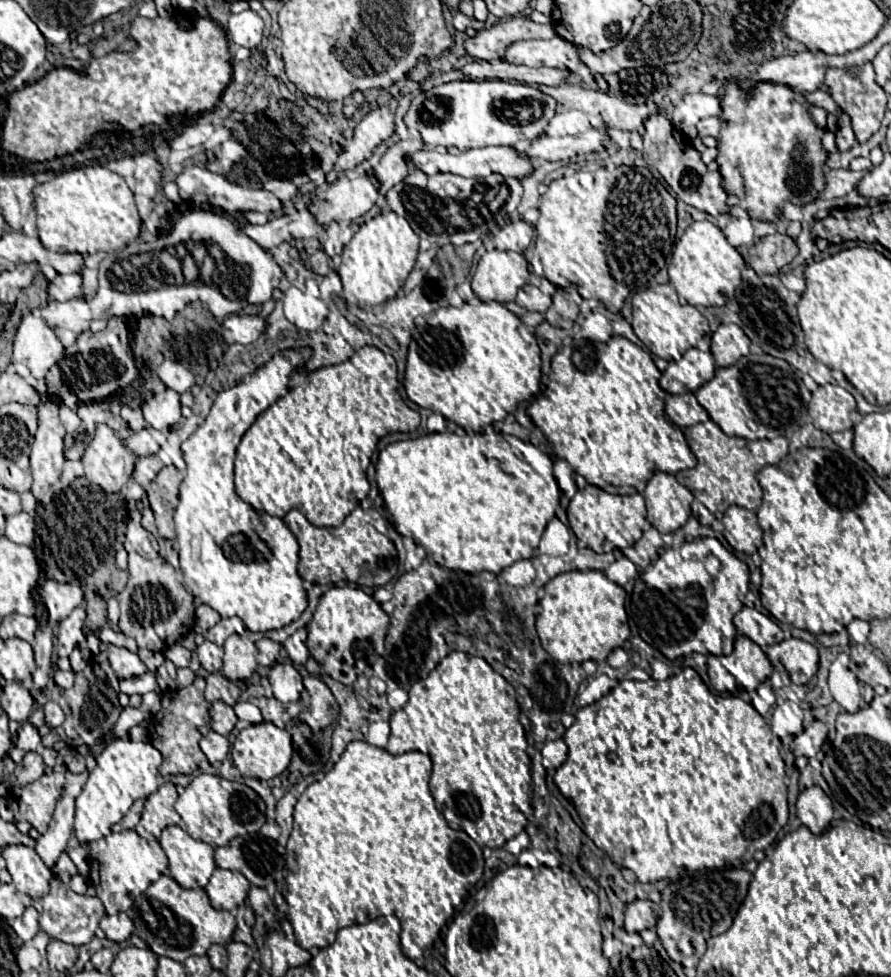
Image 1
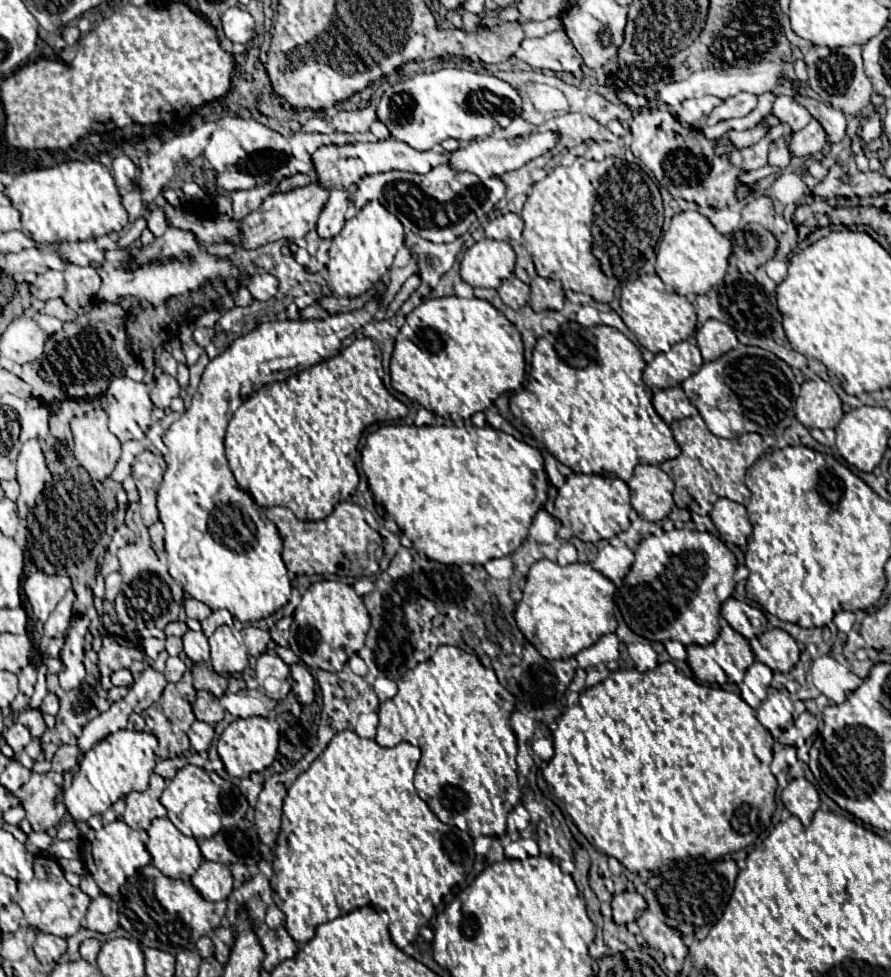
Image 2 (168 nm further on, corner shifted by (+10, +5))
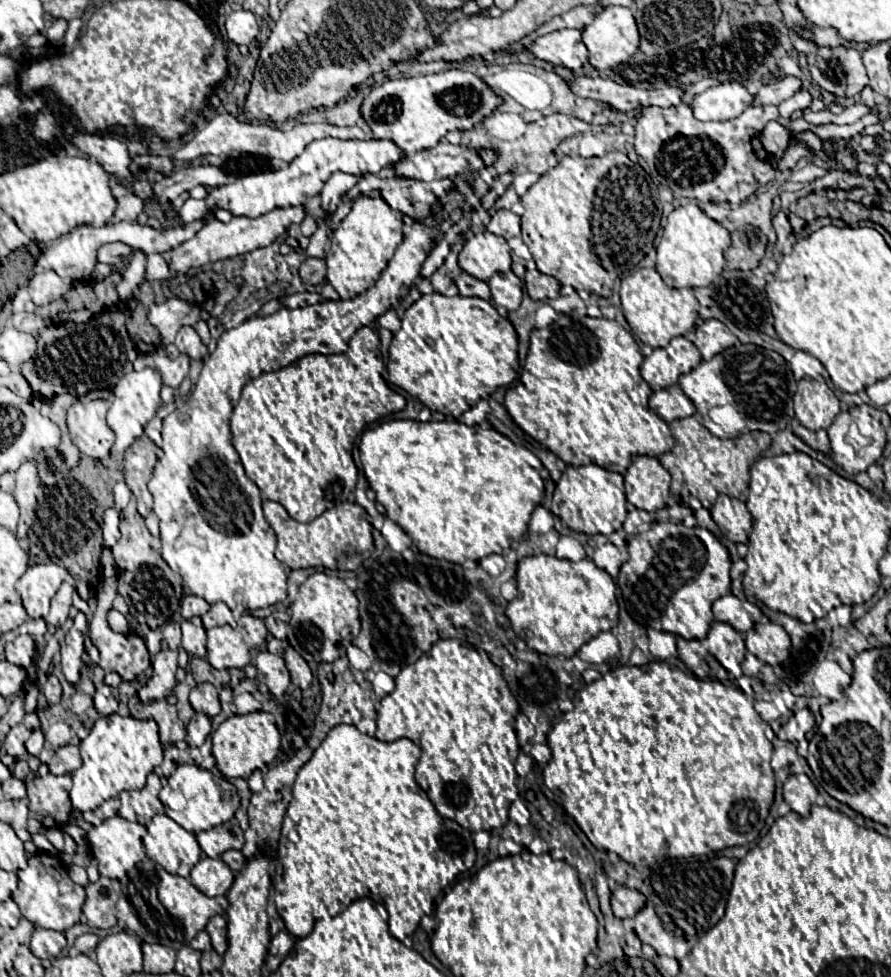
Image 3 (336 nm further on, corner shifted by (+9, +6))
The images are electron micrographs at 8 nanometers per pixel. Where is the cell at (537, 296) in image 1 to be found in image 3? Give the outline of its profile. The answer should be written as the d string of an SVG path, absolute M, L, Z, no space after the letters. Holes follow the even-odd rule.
M513 272L495 274L487 284L489 284L489 288L491 288L493 300L495 300L499 306L505 306L507 310L517 310L517 308L521 306L523 284L521 284L521 280L519 280Z

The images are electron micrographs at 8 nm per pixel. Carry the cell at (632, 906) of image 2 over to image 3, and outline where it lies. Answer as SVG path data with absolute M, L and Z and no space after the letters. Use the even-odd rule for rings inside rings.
M627 886L619 888L613 892L611 896L611 906L613 906L613 914L617 918L633 918L643 906L645 906L645 896L637 890L631 890Z

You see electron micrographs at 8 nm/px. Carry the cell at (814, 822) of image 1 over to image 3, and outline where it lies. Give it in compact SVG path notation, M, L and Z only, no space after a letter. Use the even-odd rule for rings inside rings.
M793 774L783 784L783 798L799 816L809 816L809 808L817 800L817 788L805 774Z

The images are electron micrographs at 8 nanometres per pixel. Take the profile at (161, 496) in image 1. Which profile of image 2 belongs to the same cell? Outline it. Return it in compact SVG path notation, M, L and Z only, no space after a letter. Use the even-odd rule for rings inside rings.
M150 451L135 457L132 466L132 476L136 481L138 493L140 493L140 513L144 525L152 525L158 521L158 509L156 509L156 491L161 484L166 470L166 462L162 457L157 457Z

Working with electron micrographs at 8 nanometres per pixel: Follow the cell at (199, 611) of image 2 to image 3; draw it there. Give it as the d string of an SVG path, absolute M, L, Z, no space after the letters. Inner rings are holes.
M185 596L181 600L181 614L187 620L193 616L203 616L207 610L209 610L209 604L199 596Z

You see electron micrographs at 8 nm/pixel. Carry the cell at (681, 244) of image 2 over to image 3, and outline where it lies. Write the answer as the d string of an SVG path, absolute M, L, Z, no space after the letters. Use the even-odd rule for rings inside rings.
M697 204L679 206L669 214L661 242L657 246L657 272L661 272L661 278L665 284L669 284L669 288L709 286L725 268L723 252L729 248L729 244L729 232L701 212Z

